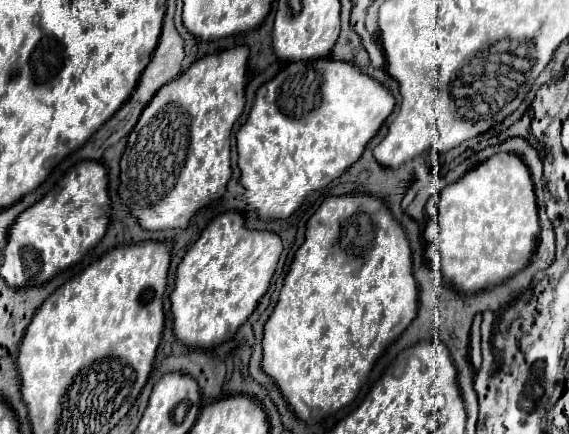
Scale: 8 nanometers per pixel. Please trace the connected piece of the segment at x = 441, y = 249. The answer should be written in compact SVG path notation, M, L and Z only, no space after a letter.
M496 153L448 185L438 199L438 253L444 283L463 294L498 285L524 269L540 235L530 171L514 153Z

